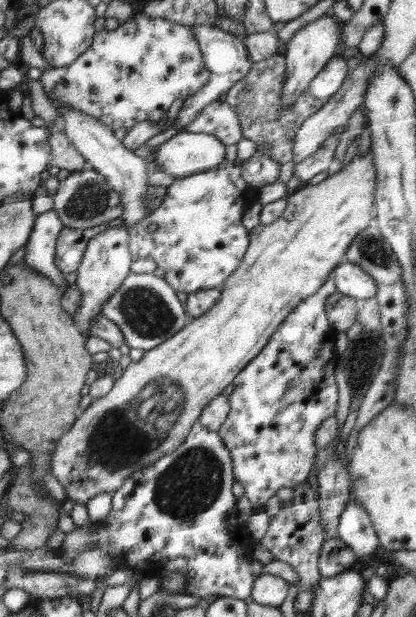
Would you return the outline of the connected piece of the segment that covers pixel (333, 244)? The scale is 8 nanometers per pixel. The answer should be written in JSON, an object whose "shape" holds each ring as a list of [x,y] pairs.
{"shape":[[[371,151],[358,154],[343,169],[318,184],[302,185],[289,194],[285,210],[275,222],[260,223],[249,232],[251,241],[247,253],[239,268],[225,281],[217,304],[207,313],[191,319],[187,326],[159,347],[146,351],[142,360],[120,370],[112,390],[106,396],[93,400],[81,414],[81,421],[58,441],[53,454],[52,474],[63,485],[67,499],[85,504],[97,494],[113,494],[134,472],[184,444],[205,405],[231,389],[237,374],[264,351],[272,334],[287,320],[288,314],[324,286],[324,281],[348,252],[353,238],[372,224],[377,185],[373,157]]]}

